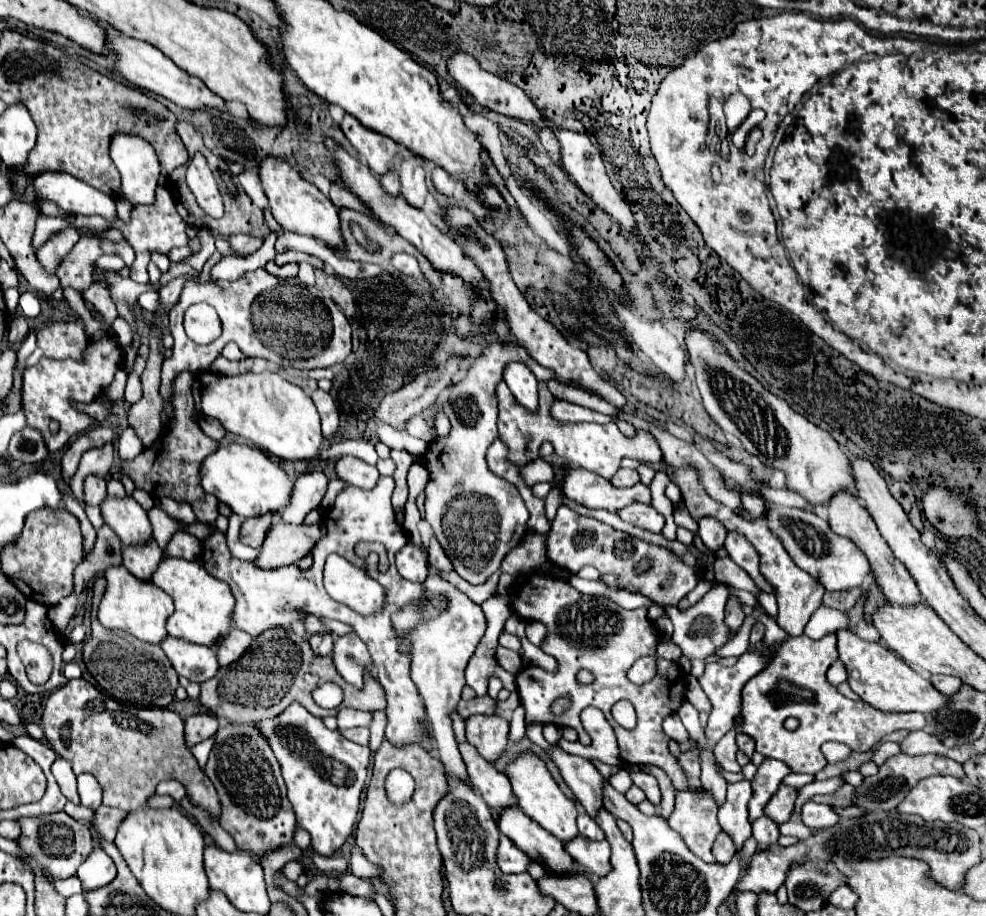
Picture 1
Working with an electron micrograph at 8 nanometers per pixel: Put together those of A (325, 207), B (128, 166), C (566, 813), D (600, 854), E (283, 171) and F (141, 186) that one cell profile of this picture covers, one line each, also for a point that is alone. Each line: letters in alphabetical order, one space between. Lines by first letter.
A E
B F
C
D

